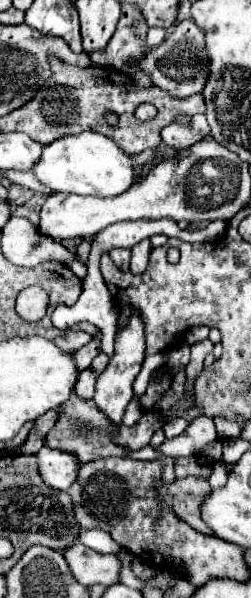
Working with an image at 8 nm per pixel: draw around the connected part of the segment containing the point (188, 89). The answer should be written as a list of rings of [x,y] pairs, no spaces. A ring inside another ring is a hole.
[[[182,20],[174,32],[158,48],[150,50],[142,60],[128,60],[132,72],[144,72],[150,76],[152,84],[166,90],[172,98],[188,98],[196,92],[202,92],[206,82],[206,54],[202,50],[204,34],[192,20]]]

